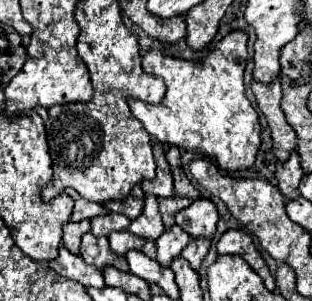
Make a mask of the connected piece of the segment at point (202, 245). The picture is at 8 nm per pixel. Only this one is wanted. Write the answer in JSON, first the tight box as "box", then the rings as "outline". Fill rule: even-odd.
{"box":[181,238,209,270],"outline":[[[193,238],[193,240],[187,244],[187,248],[181,252],[181,256],[191,264],[193,270],[199,270],[203,258],[207,256],[207,252],[209,252],[209,240],[207,240],[207,238],[205,238],[205,240],[201,240],[201,238],[195,240],[195,238]]]}

